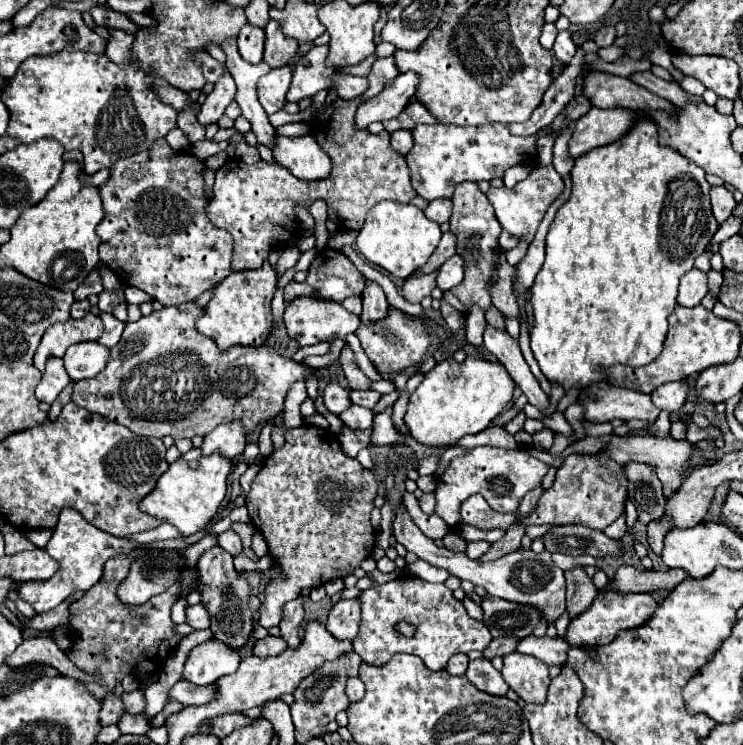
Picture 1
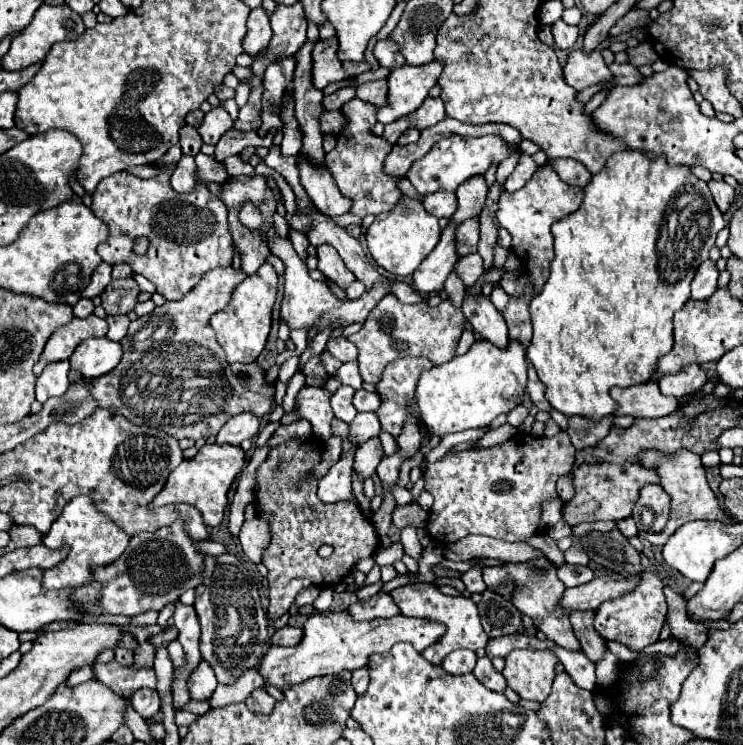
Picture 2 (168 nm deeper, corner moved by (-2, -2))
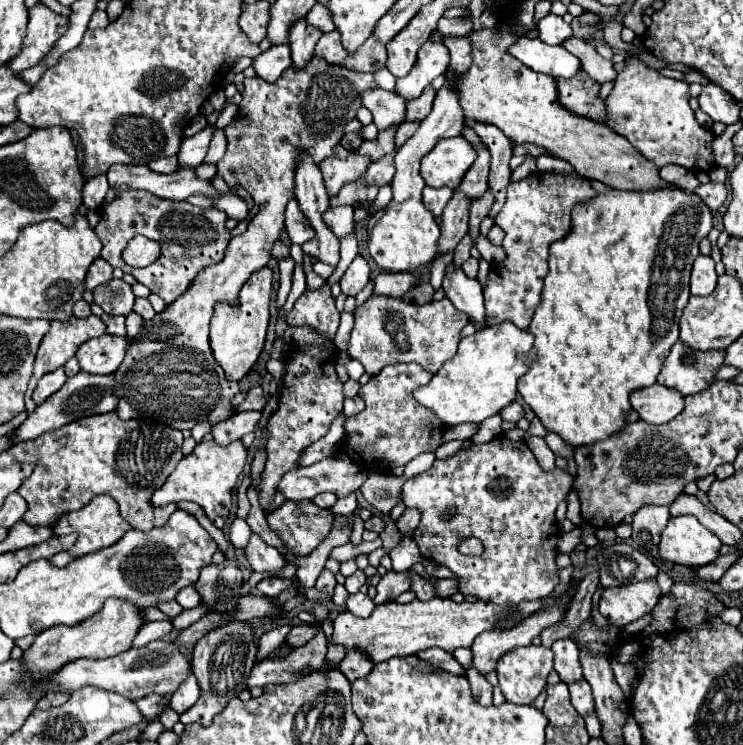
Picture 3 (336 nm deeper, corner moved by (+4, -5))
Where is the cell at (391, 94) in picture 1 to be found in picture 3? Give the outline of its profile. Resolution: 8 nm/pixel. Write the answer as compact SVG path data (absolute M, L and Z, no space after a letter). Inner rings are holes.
M425 42L419 50L419 58L405 78L397 78L395 92L405 100L415 100L421 96L425 86L429 86L437 76L445 74L449 66L449 50L443 44Z

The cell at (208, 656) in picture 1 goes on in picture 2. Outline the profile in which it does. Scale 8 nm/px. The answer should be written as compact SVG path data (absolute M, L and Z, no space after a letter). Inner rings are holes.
M201 661L197 665L197 671L193 671L189 675L189 679L187 679L189 697L193 701L205 701L205 699L209 699L213 695L215 687L217 687L217 679L213 675L213 669L205 661Z

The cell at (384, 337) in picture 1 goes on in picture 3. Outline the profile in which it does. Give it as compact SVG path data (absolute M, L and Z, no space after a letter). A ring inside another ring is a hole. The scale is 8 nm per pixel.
M371 296L355 310L355 326L347 342L347 354L365 366L369 376L379 374L385 366L399 362L417 362L427 372L437 372L455 356L459 332L469 318L459 312L447 298L429 304L407 304L389 296Z

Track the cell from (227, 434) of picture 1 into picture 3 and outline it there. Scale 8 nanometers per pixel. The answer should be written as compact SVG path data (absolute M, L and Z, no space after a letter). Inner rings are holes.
M239 412L239 414L231 416L229 420L213 426L213 430L211 430L213 440L221 446L229 444L233 440L239 440L241 436L253 432L259 420L261 420L261 412Z

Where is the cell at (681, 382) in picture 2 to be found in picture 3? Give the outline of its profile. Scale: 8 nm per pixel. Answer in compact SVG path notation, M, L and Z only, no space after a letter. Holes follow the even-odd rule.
M675 342L671 354L663 360L657 382L671 390L679 390L683 396L695 394L715 382L713 376L723 364L723 356L723 350L695 352L681 342Z

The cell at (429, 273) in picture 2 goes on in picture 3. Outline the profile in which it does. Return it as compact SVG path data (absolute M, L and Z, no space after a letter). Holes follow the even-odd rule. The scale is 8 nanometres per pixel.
M453 194L449 204L445 206L441 214L441 238L437 242L437 256L443 256L461 242L461 238L467 234L467 218L469 218L469 198L463 194Z

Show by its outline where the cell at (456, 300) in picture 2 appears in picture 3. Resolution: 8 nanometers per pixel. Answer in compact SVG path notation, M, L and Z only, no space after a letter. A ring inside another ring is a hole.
M465 236L463 242L459 242L459 246L453 250L453 262L451 262L451 264L459 268L459 266L469 258L469 250L471 250L471 248L473 248L473 242L471 242L469 236Z

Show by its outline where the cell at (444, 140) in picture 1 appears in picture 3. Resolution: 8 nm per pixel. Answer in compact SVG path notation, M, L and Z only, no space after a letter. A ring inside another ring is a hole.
M455 136L455 138L447 138L447 140L439 140L435 144L435 148L423 158L421 162L421 176L425 180L427 186L431 188L441 188L447 186L451 190L455 190L461 182L461 178L465 176L465 172L471 168L471 164L475 162L477 152L471 146L471 142L467 142L463 136Z

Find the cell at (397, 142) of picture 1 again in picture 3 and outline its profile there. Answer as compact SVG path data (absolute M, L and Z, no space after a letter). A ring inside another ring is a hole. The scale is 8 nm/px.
M403 122L403 126L399 126L399 130L395 134L395 146L401 148L415 134L417 126L419 126L419 122Z

